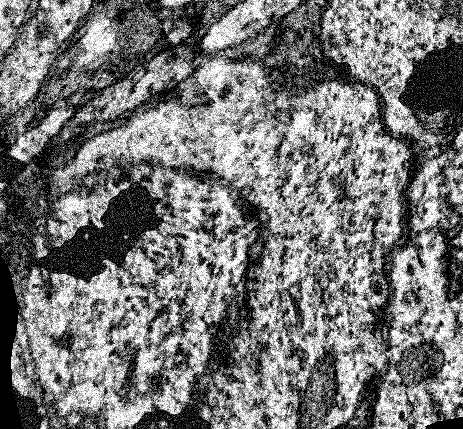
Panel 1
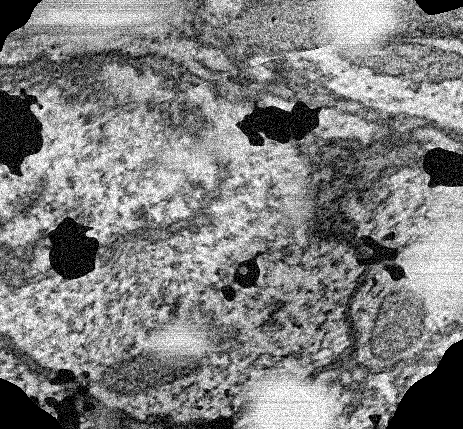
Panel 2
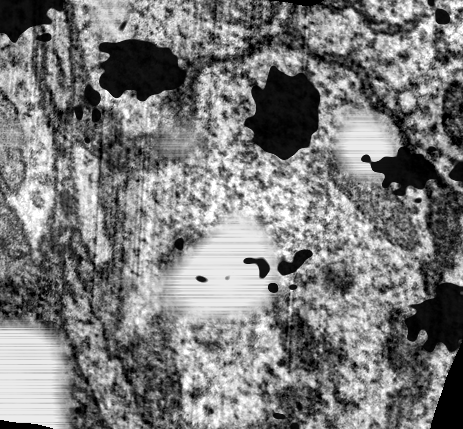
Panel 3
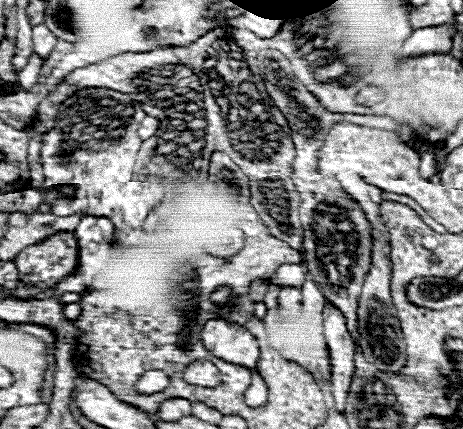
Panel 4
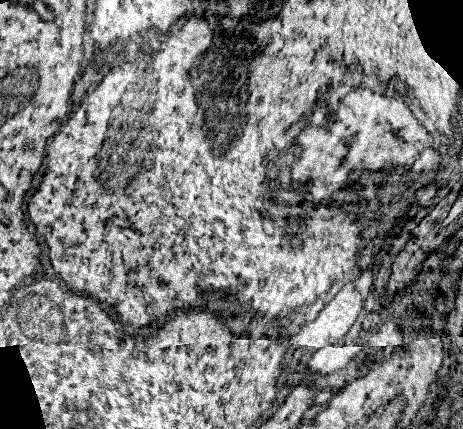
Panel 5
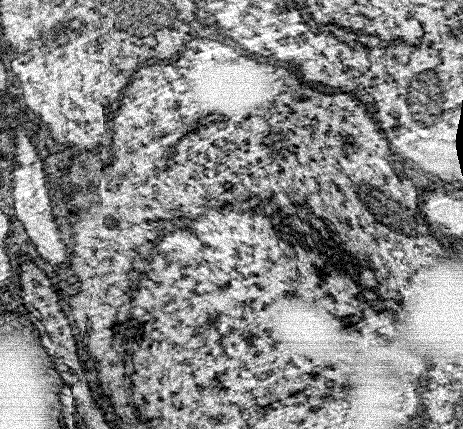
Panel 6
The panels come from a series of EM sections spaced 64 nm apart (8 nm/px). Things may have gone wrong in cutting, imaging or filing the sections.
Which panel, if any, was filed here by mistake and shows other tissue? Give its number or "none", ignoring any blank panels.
4

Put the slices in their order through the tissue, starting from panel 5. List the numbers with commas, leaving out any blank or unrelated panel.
5, 3, 2, 1, 6

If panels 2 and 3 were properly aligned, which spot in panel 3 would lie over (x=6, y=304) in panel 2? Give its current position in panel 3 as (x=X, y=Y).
(x=394, y=376)

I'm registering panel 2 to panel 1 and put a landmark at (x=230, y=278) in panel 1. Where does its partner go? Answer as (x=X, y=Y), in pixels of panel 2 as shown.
(x=145, y=235)

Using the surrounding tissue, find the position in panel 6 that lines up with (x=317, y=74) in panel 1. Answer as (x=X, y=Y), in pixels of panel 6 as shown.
(x=110, y=139)

